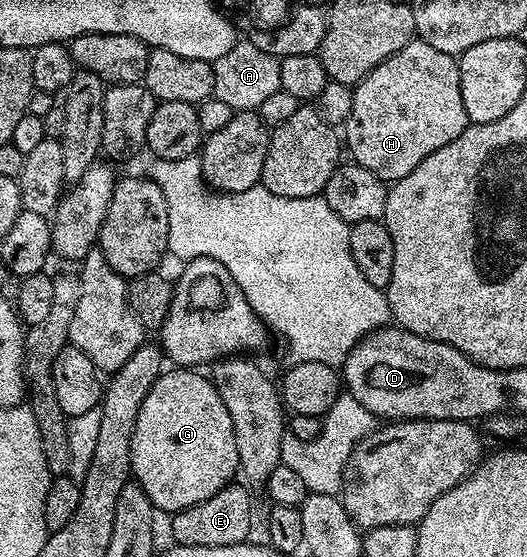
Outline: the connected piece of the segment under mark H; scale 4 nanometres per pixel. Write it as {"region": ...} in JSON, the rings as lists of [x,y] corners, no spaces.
{"region":[[[414,37],[399,53],[387,57],[371,73],[367,73],[360,83],[353,87],[351,113],[343,124],[343,143],[351,154],[352,162],[363,169],[375,173],[383,181],[396,181],[407,177],[423,157],[443,149],[463,129],[470,124],[467,109],[463,109],[463,89],[461,88],[461,65],[454,56],[435,49]]]}

